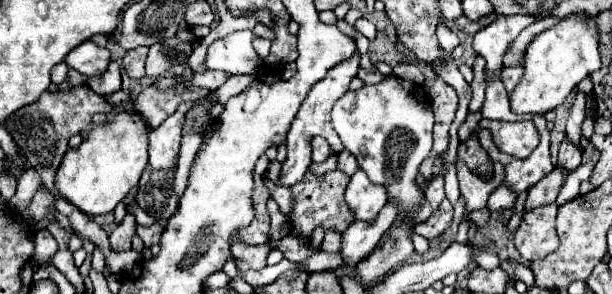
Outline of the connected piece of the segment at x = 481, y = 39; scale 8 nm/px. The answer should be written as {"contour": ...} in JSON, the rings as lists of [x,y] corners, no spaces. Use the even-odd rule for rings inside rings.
{"contour":[[[497,16],[491,26],[485,26],[475,34],[473,48],[487,60],[487,76],[501,72],[507,44],[511,44],[511,40],[515,40],[515,36],[519,36],[519,32],[533,22],[533,16]]]}

